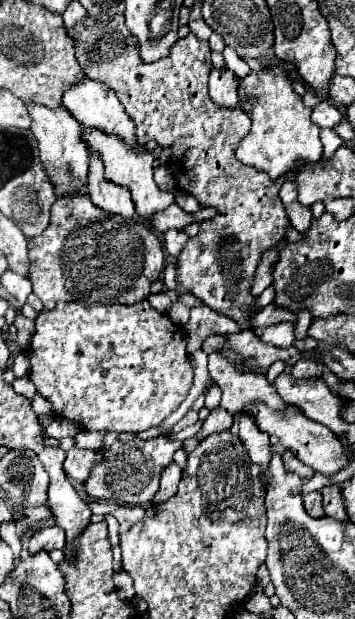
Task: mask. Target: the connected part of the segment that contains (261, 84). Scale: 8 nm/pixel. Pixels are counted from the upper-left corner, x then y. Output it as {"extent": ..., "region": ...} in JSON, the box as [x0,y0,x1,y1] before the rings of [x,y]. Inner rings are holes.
{"extent":[235,67,323,177],"region":[[[279,67],[265,69],[261,75],[249,73],[241,83],[241,107],[249,113],[253,125],[249,135],[237,147],[235,157],[259,171],[265,171],[269,177],[295,175],[307,165],[319,163],[323,155],[323,145],[319,139],[321,127],[317,127],[309,115],[311,109],[301,103],[301,97],[291,89],[291,79]]]}

